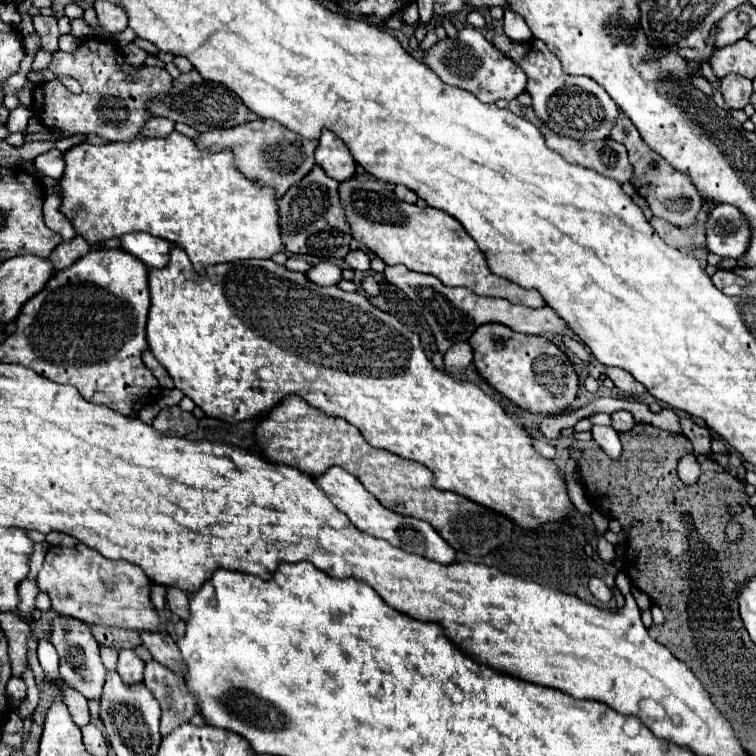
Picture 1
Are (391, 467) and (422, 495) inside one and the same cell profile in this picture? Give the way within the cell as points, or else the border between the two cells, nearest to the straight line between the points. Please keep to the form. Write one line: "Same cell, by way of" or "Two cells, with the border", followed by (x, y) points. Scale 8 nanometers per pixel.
Same cell, by way of (413, 492)

